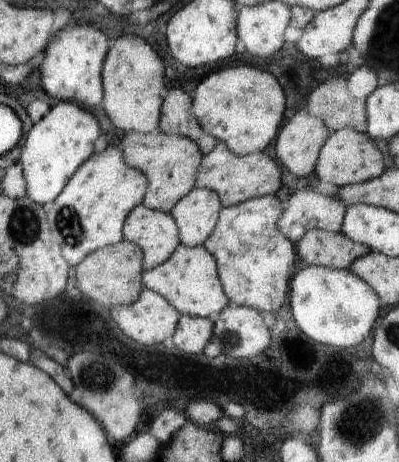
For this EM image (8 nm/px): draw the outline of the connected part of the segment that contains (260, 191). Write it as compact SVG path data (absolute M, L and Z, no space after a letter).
M217 141L212 152L203 155L195 186L213 190L220 197L221 205L229 207L248 199L274 195L281 186L281 169L266 152L238 156L224 142Z

